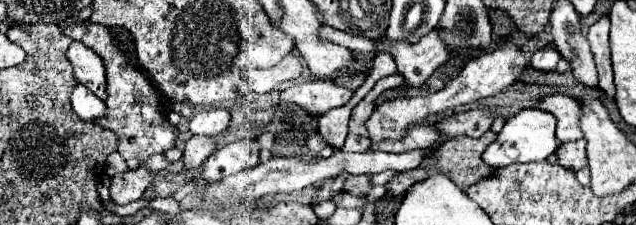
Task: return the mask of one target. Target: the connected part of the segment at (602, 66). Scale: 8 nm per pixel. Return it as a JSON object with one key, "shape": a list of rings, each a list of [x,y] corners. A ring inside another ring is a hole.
{"shape":[[[602,16],[594,26],[590,26],[588,40],[590,40],[590,48],[596,58],[600,90],[608,98],[614,98],[616,90],[614,90],[614,76],[612,76],[612,62],[610,62],[610,20],[608,16]]]}

